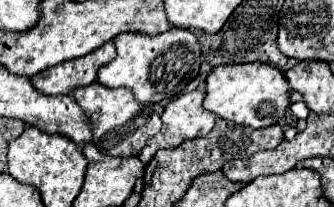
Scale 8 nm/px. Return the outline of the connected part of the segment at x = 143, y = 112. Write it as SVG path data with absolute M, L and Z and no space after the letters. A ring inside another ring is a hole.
M91 83L87 87L79 87L73 91L75 101L87 115L93 127L93 145L113 157L137 157L141 149L147 145L151 137L155 137L161 131L161 115L155 111L153 105L139 105L133 99L133 93L129 89L109 89L101 83ZM125 127L127 129L117 129Z

